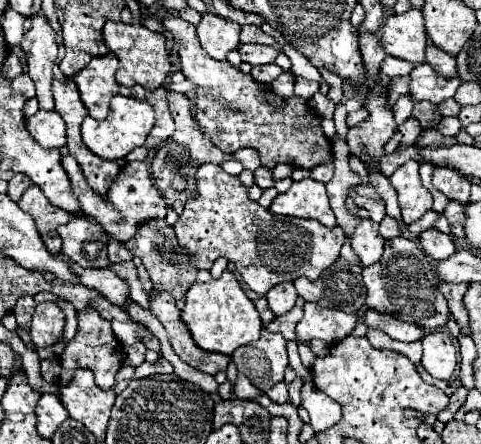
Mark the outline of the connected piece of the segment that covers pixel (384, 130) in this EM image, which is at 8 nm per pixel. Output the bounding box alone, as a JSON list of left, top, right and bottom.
[347,87,397,173]

